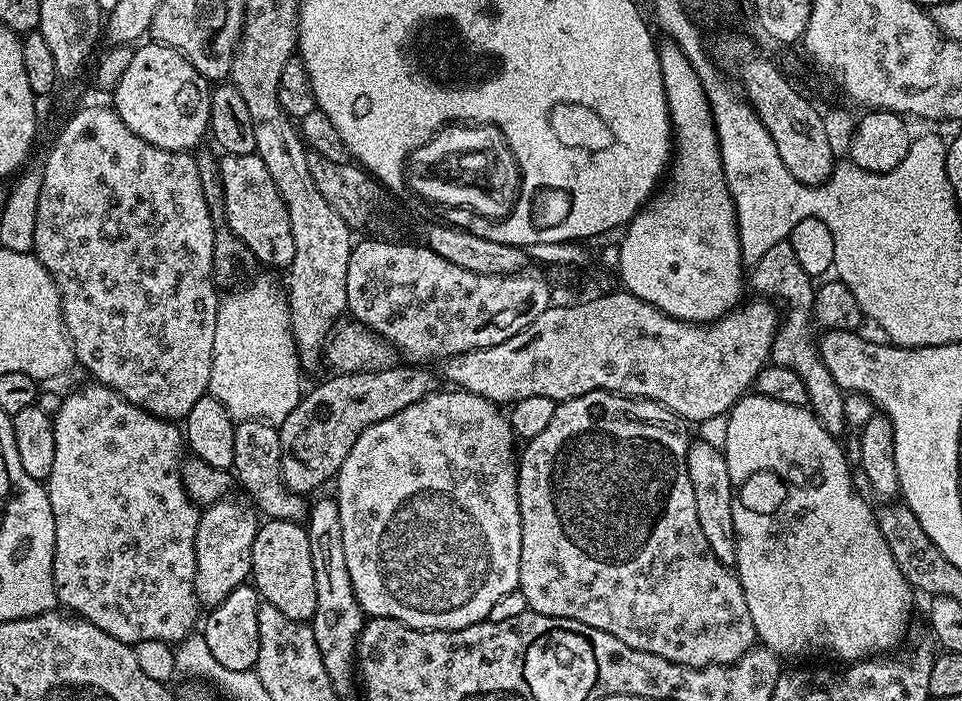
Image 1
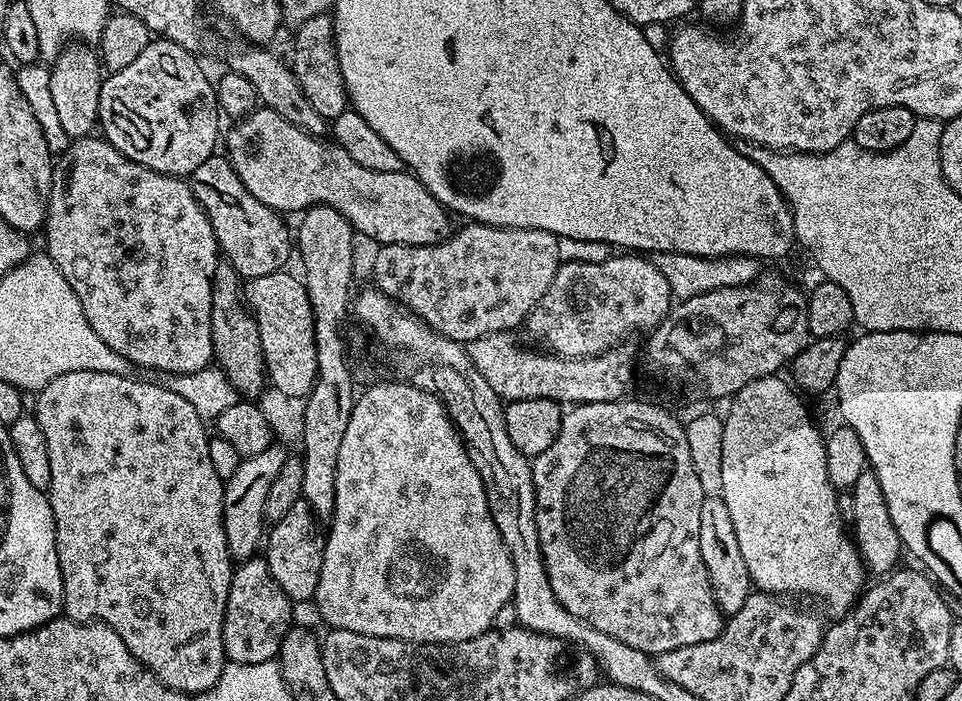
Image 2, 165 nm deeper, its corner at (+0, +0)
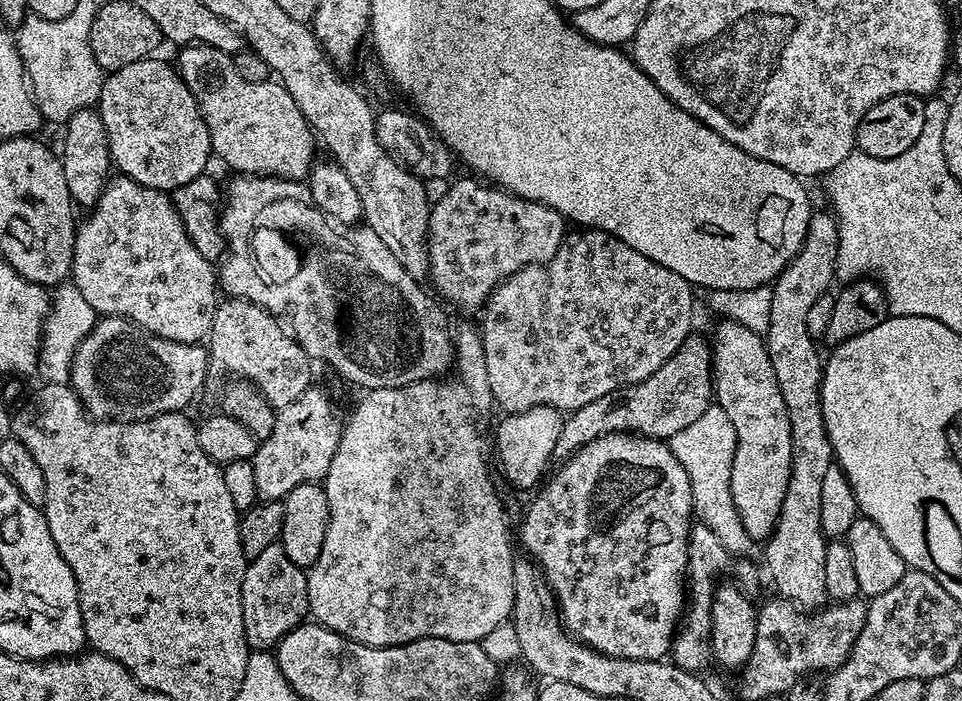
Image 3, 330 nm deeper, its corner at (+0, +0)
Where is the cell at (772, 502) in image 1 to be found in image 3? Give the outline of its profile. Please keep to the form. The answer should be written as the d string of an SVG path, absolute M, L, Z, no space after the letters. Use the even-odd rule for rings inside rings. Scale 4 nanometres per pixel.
M721 319L716 333L710 336L712 346L712 386L714 400L719 408L726 410L726 418L734 422L736 449L734 466L730 470L730 494L746 526L746 534L763 541L771 536L772 527L780 517L782 500L790 482L790 418L786 414L786 402L782 402L782 390L778 390L778 378L774 378L774 366L770 366L770 354L765 337L733 320Z

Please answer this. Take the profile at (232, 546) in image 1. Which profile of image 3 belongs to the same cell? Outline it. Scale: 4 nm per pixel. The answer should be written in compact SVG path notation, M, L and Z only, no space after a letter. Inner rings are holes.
M309 386L290 406L279 409L270 438L259 441L251 461L256 495L261 501L283 501L294 486L323 481L330 470L334 450L338 450L342 416L336 413L331 398L316 387Z

